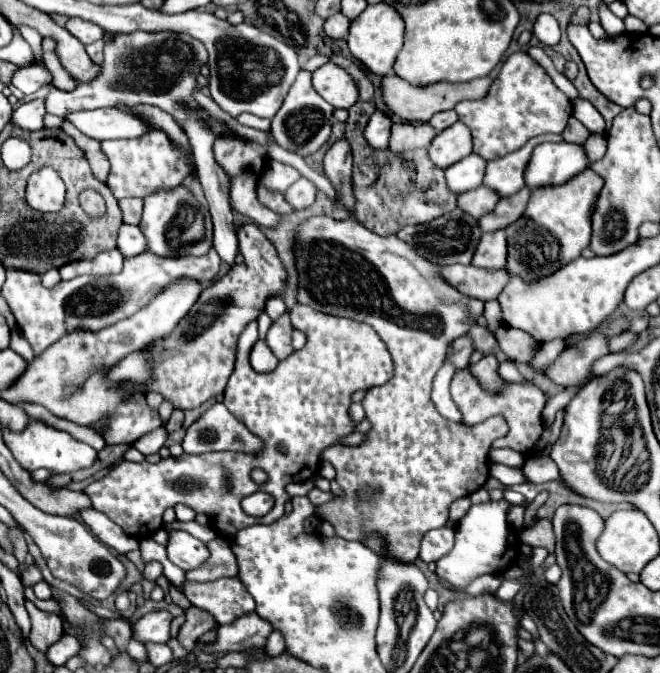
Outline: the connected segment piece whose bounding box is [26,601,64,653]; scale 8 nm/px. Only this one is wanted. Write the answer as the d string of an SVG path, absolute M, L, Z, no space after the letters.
M26 601L26 609L32 619L32 631L30 631L28 639L38 651L46 653L48 647L54 645L56 641L60 641L60 637L64 635L62 619L54 613L40 611L32 601Z

